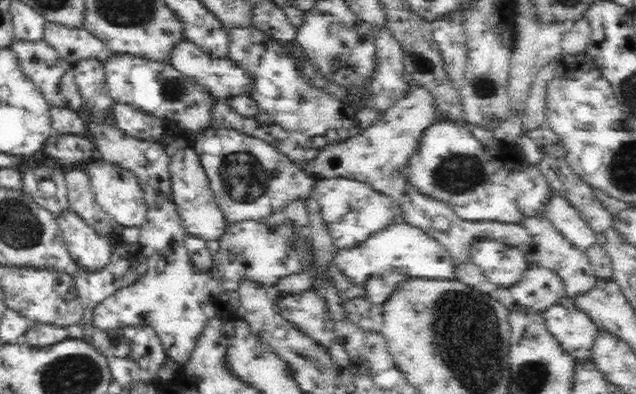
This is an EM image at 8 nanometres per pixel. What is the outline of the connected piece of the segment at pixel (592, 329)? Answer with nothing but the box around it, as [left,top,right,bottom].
[545,295,601,362]

